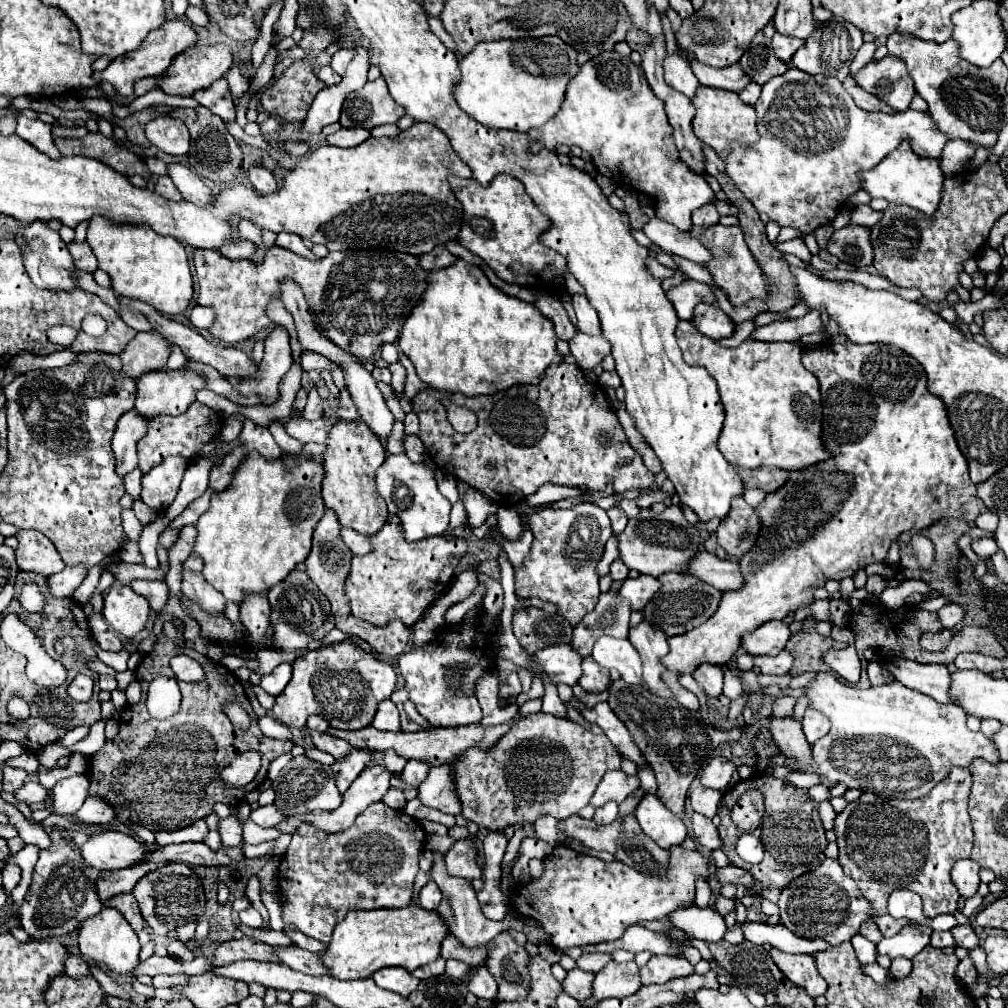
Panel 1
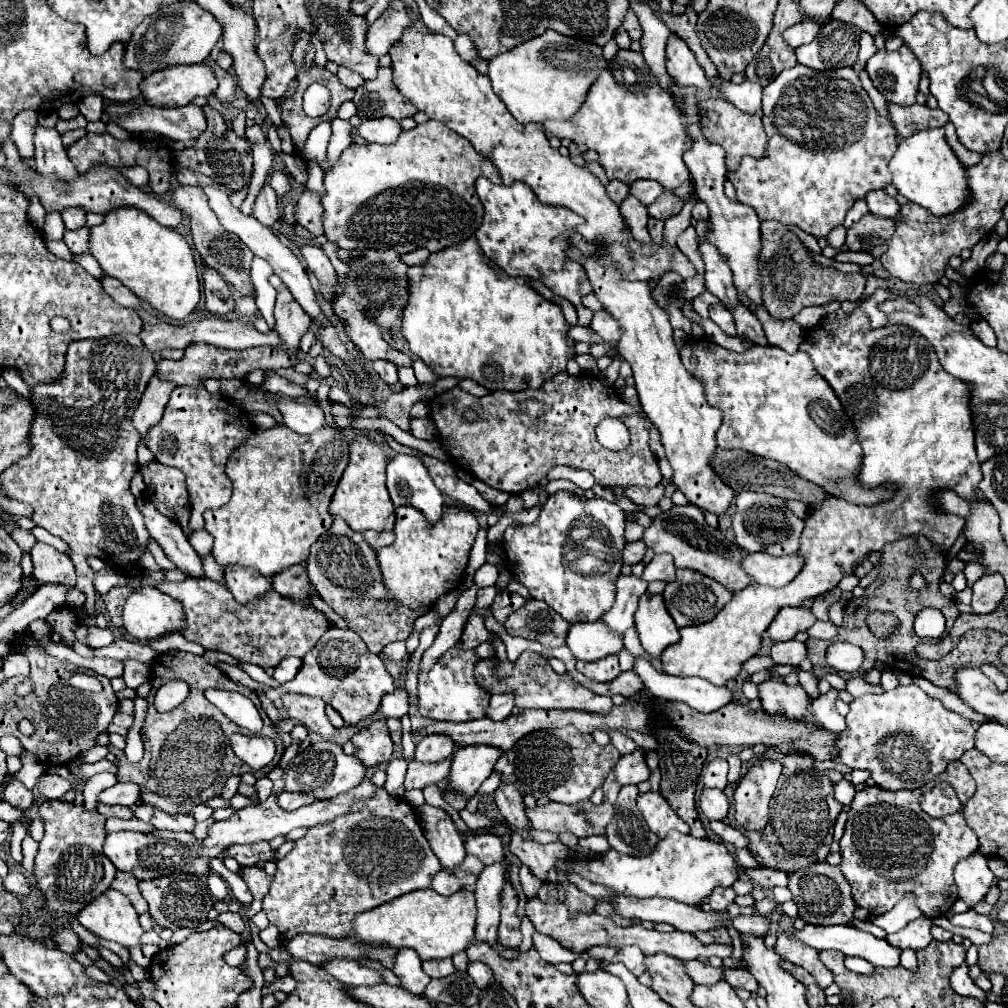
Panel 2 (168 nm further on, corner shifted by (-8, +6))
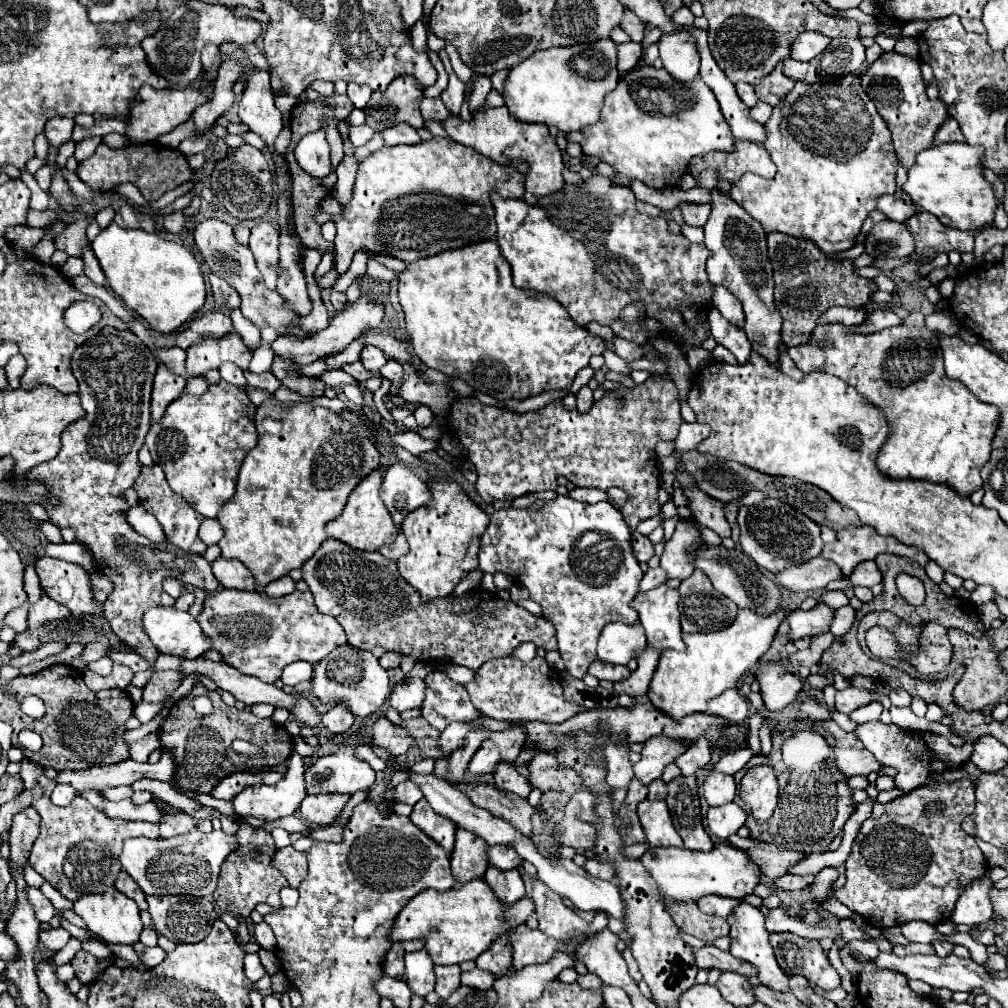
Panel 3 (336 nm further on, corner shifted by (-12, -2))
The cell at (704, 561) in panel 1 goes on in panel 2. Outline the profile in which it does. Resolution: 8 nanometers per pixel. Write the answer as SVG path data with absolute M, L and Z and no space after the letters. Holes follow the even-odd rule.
M758 552L758 554L748 554L742 566L756 580L756 584L780 588L790 584L790 580L798 576L798 572L802 570L802 558L796 554L774 558L766 552Z

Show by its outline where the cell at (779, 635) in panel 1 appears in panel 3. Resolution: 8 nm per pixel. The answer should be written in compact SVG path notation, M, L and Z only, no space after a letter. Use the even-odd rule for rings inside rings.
M816 604L812 610L794 610L788 616L788 626L790 626L790 640L800 640L804 636L820 636L828 632L832 622L832 608L826 604Z

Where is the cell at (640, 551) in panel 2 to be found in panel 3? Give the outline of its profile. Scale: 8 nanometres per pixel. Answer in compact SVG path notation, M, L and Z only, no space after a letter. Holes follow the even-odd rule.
M638 532L632 534L632 548L638 562L648 562L654 556L654 544L646 536L640 536Z

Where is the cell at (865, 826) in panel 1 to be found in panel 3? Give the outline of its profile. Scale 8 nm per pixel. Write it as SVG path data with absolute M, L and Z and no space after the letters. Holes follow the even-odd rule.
M966 778L954 782L934 780L934 784L926 784L926 788L916 788L914 792L908 792L896 798L894 802L874 802L874 810L870 818L864 820L854 840L850 858L846 860L846 884L840 890L836 890L836 898L880 930L900 926L910 920L924 920L932 926L950 920L954 904L962 894L964 886L974 878L986 874L986 860L974 836L966 834L960 826L962 820L974 812L974 804L974 784ZM936 800L944 802L944 814L936 818L926 818L928 802Z

